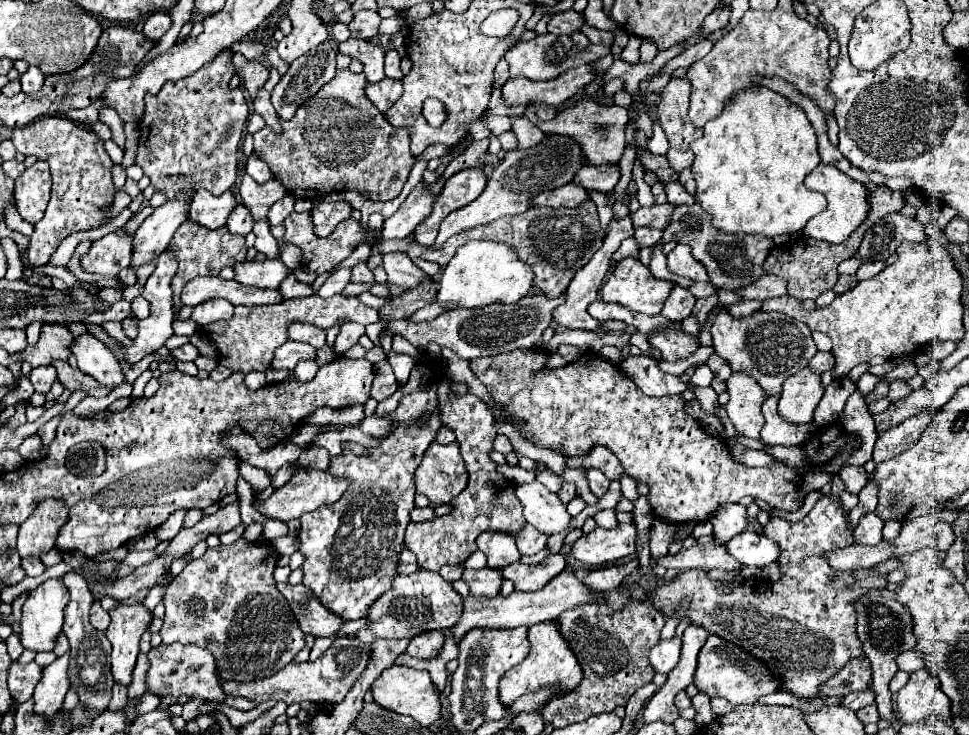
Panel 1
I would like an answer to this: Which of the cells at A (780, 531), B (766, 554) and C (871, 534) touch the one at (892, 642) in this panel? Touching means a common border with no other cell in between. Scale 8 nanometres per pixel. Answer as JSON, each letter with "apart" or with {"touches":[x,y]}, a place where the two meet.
{"A":{"touches":[856,615]},"B":"apart","C":"apart"}

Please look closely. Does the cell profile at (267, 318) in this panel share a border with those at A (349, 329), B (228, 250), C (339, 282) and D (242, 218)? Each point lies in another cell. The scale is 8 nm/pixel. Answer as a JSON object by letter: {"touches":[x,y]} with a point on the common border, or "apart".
{"A":{"touches":[357,322]},"B":"apart","C":{"touches":[327,297]},"D":"apart"}

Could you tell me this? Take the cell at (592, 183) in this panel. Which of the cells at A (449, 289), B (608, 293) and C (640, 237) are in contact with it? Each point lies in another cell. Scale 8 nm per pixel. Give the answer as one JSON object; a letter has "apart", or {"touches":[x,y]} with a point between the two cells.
{"A":"apart","B":"apart","C":"apart"}

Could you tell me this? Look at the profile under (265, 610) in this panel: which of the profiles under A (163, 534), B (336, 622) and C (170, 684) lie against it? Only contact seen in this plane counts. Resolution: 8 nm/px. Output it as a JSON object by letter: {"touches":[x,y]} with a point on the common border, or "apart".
{"A":"apart","B":{"touches":[290,608]},"C":{"touches":[196,645]}}

